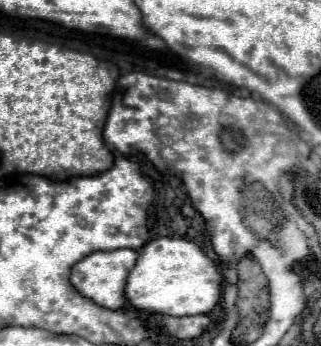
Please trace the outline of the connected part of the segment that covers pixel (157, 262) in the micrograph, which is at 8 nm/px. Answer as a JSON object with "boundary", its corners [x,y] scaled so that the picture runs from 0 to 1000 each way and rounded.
{"boundary":[[[495,685],[464,697],[408,777],[389,824],[408,887],[464,910],[620,910],[657,899],[688,858],[688,795],[670,760],[595,697],[570,685]]]}

